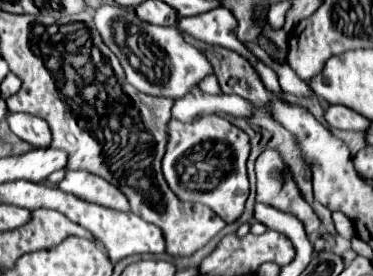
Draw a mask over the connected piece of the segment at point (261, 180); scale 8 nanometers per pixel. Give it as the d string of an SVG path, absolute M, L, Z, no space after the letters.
M265 150L255 162L255 172L257 202L265 202L283 212L295 214L303 222L307 234L321 228L321 220L305 198L301 198L301 192L297 190L297 184L293 182L293 176L289 174L289 168L277 150Z

